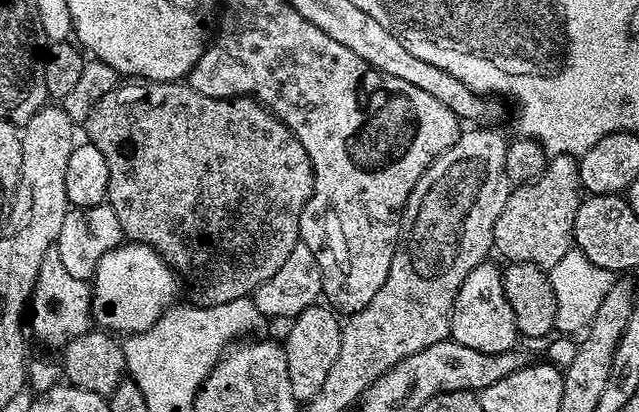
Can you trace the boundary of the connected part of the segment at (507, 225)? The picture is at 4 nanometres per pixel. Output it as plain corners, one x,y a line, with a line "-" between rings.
554,156
548,161
539,174
529,184
516,185
510,191
507,202
503,206
503,214
495,218
493,227
493,248
502,256
505,262
527,262
543,269
551,269
563,254
567,254
574,247
573,227
575,226
575,214
579,210
583,199
583,189
579,178
579,166
572,156

